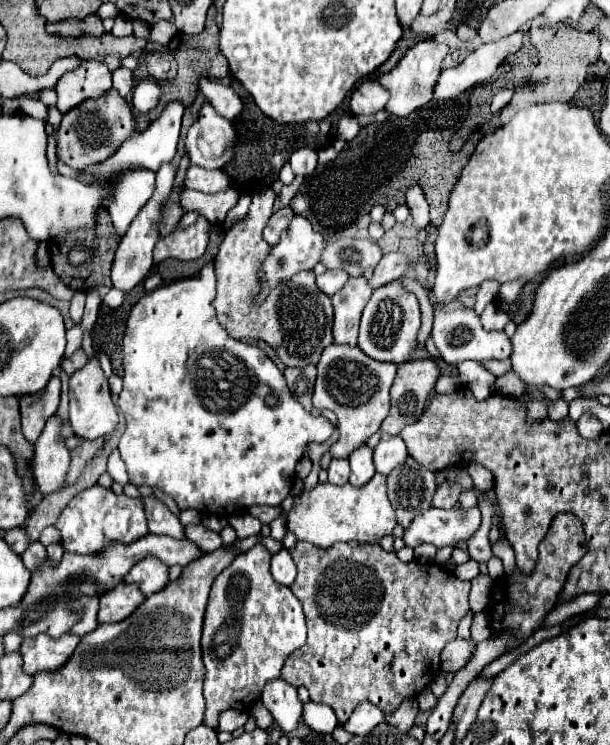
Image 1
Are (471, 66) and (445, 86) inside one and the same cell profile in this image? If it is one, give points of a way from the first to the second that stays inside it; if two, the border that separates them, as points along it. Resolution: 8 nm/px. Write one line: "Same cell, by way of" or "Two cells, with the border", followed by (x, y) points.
Same cell, by way of (458, 79)

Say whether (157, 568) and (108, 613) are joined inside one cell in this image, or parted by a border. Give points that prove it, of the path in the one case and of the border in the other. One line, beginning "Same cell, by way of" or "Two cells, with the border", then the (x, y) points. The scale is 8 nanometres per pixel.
Two cells, with the border (123, 582), (135, 583), (136, 585), (138, 585), (145, 598)

